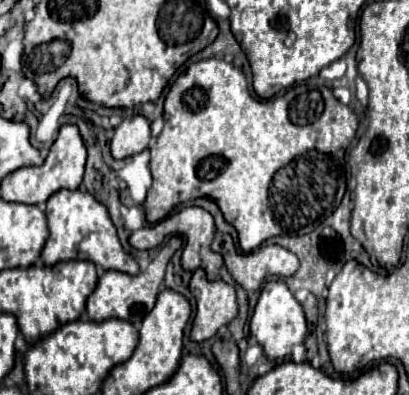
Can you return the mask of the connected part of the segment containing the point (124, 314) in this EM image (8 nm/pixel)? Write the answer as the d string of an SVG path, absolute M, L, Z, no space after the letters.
M178 235L171 236L157 252L157 256L151 260L151 264L147 266L145 272L139 272L135 276L129 276L125 272L117 272L117 270L107 270L103 276L99 276L95 290L91 292L91 296L87 298L87 306L85 312L91 320L105 320L105 318L121 318L121 320L129 320L135 326L139 326L143 314L147 314L147 310L151 310L151 306L155 306L155 298L159 294L159 286L163 282L165 276L165 266L171 260L171 256L177 250L183 247L183 239Z

